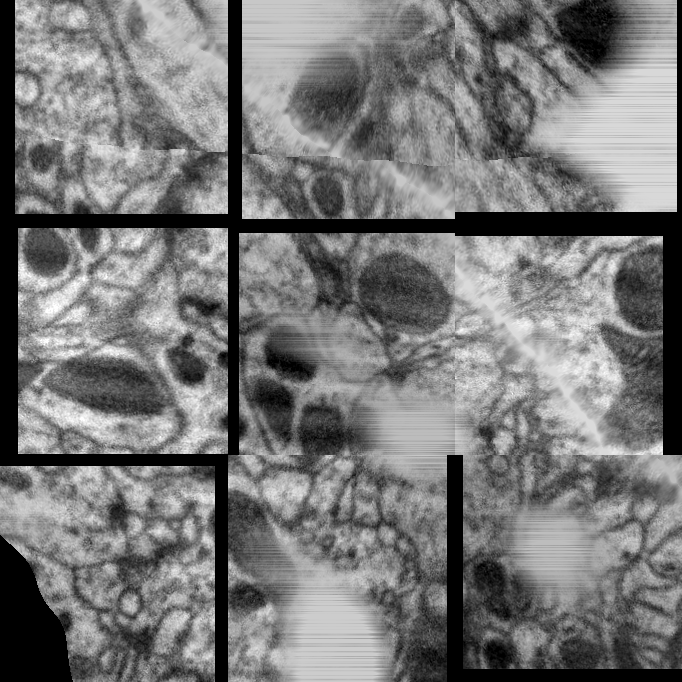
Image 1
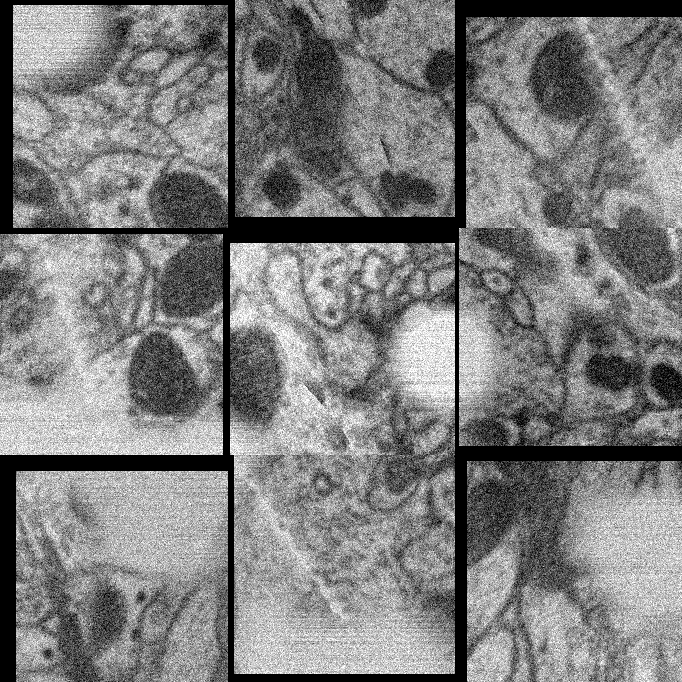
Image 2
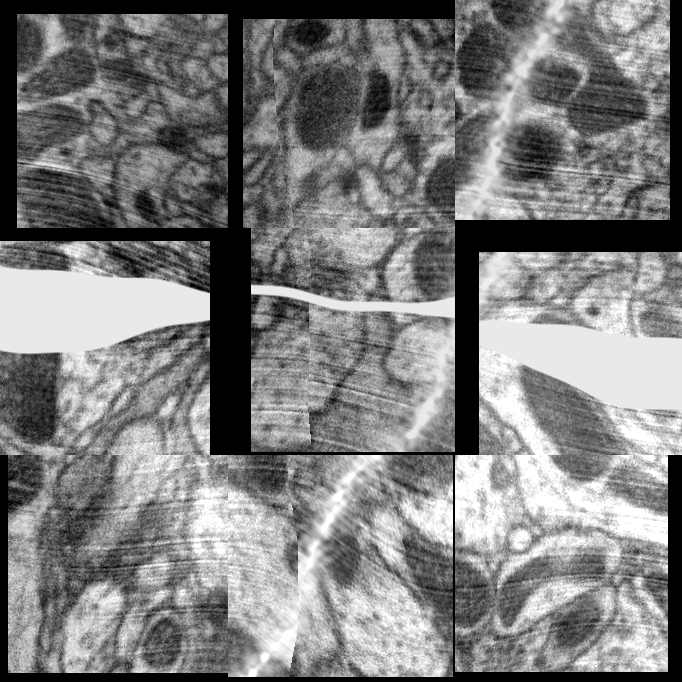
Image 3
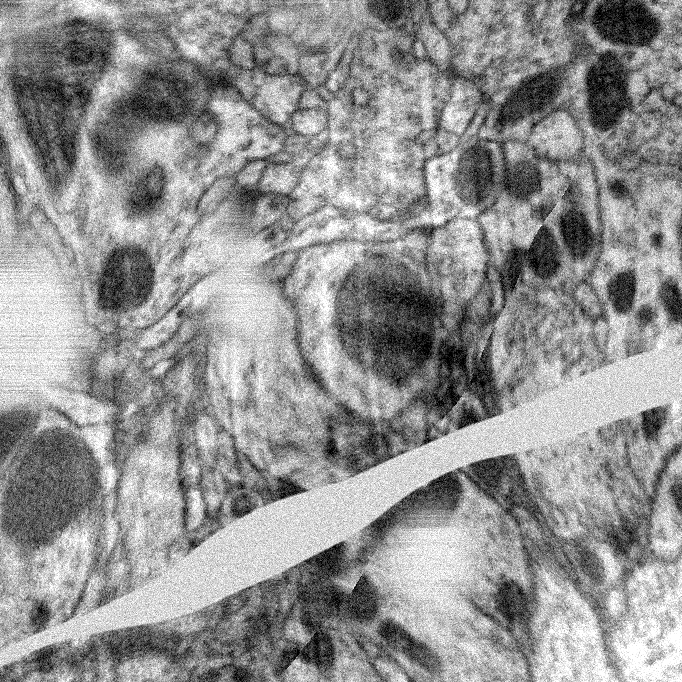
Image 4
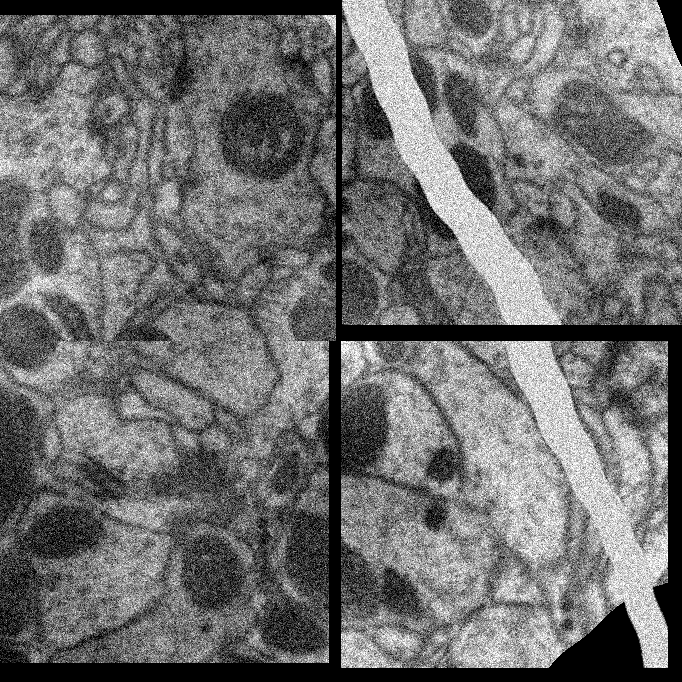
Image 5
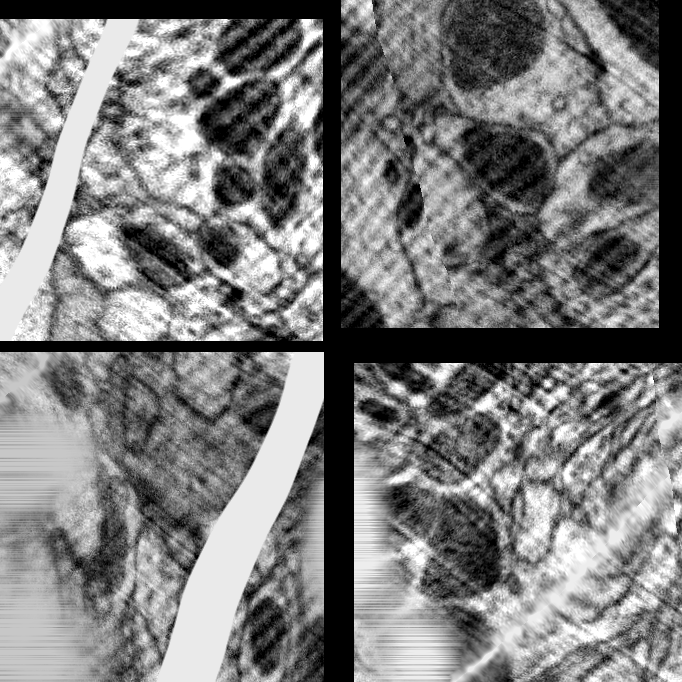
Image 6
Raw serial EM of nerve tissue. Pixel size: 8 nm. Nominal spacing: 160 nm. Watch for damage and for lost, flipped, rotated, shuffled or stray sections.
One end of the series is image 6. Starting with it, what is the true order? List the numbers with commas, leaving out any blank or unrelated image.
6, 3, 2, 4, 1, 5

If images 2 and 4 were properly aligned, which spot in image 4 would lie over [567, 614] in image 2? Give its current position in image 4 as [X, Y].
[158, 640]

